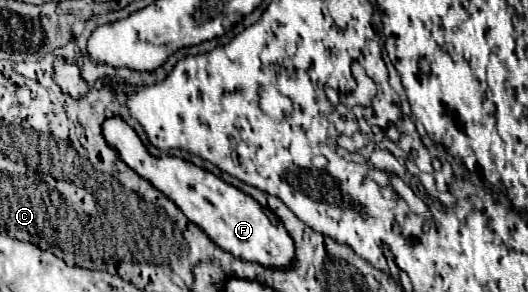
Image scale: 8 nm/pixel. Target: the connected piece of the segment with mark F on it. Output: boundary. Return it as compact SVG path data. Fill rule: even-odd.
M110 118L104 122L104 138L110 146L118 150L120 158L132 170L136 170L142 178L150 180L154 188L166 194L188 216L190 222L200 226L212 238L212 242L216 242L226 252L268 268L288 268L296 260L294 242L286 228L282 224L274 226L266 214L266 208L252 196L244 194L232 184L226 184L212 172L194 166L192 162L184 162L174 156L150 156L138 134L122 118Z

